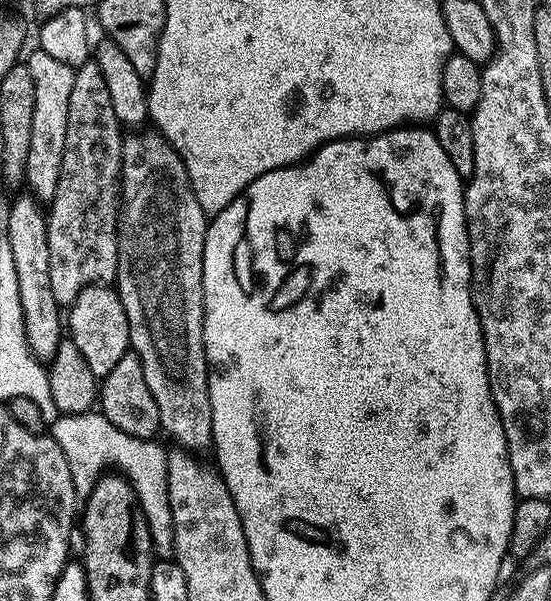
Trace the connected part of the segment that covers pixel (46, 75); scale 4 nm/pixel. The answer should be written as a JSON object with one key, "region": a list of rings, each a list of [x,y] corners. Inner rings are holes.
{"region":[[[40,47],[34,48],[34,53],[27,58],[27,64],[35,89],[35,105],[31,115],[31,141],[25,164],[25,185],[38,202],[49,203],[57,190],[63,163],[63,147],[67,139],[67,107],[71,103],[75,69],[72,65],[59,63],[59,59],[47,55],[47,51]]]}

